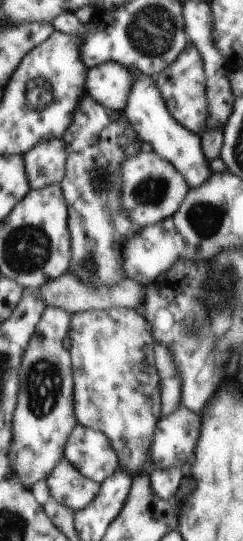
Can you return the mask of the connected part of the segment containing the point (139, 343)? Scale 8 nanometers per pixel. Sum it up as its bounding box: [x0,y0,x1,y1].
[69,308,162,478]

